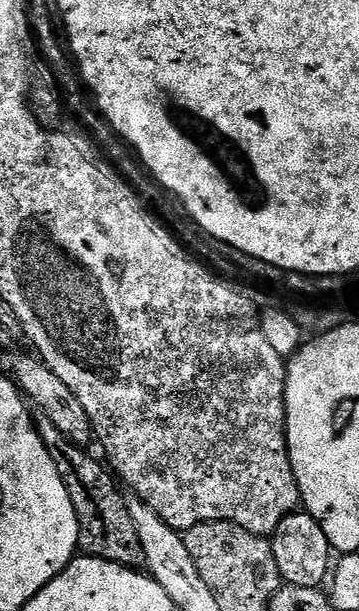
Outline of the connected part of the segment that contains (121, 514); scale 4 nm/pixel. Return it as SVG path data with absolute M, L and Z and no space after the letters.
M42 417L37 420L36 426L44 445L50 451L52 461L56 461L56 469L62 474L62 480L72 497L72 505L78 511L78 546L81 554L91 559L112 561L121 567L141 568L146 557L140 536L136 533L136 521L132 521L130 503L118 488L119 480L111 474L101 458L93 459L87 448L79 447L71 439L66 439L52 421Z

